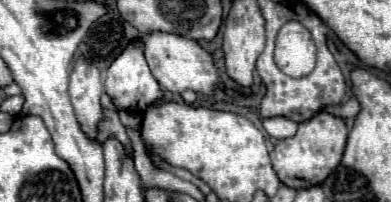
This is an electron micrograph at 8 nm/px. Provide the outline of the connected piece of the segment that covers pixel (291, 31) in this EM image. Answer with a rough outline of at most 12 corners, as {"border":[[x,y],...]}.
{"border":[[300,22],[276,40],[276,66],[292,78],[314,70],[316,46]]}

